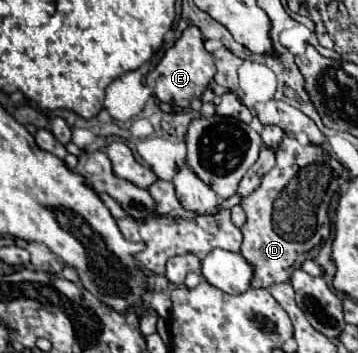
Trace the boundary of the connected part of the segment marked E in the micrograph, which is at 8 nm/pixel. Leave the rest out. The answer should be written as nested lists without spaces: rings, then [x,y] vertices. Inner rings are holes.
[[[188,27],[182,33],[182,37],[174,43],[174,47],[170,47],[164,53],[160,63],[146,75],[146,85],[154,91],[154,95],[160,101],[174,103],[178,107],[188,109],[192,99],[202,97],[202,93],[206,91],[206,87],[212,81],[214,73],[216,73],[216,67],[214,67],[212,55],[204,49],[204,41],[202,41],[200,31],[196,27]]]

